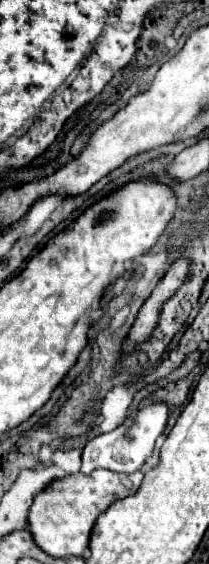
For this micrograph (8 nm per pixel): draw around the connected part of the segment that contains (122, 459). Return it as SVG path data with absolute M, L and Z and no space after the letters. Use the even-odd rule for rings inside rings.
M165 402L149 404L149 406L141 408L133 418L129 418L121 426L117 426L115 430L89 440L83 450L81 472L91 474L95 468L107 468L113 472L123 472L123 474L137 472L145 464L145 460L153 454L155 440L163 434L165 426L167 426L167 418L169 418L169 406Z

